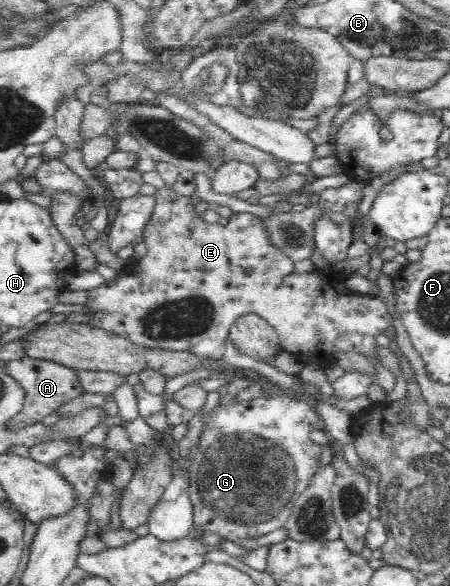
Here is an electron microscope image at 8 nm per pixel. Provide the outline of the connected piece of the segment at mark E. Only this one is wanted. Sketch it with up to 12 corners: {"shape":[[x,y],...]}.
{"shape":[[157,188],[88,325],[221,359],[255,312],[305,364],[375,353],[382,297],[295,273],[259,216]]}

